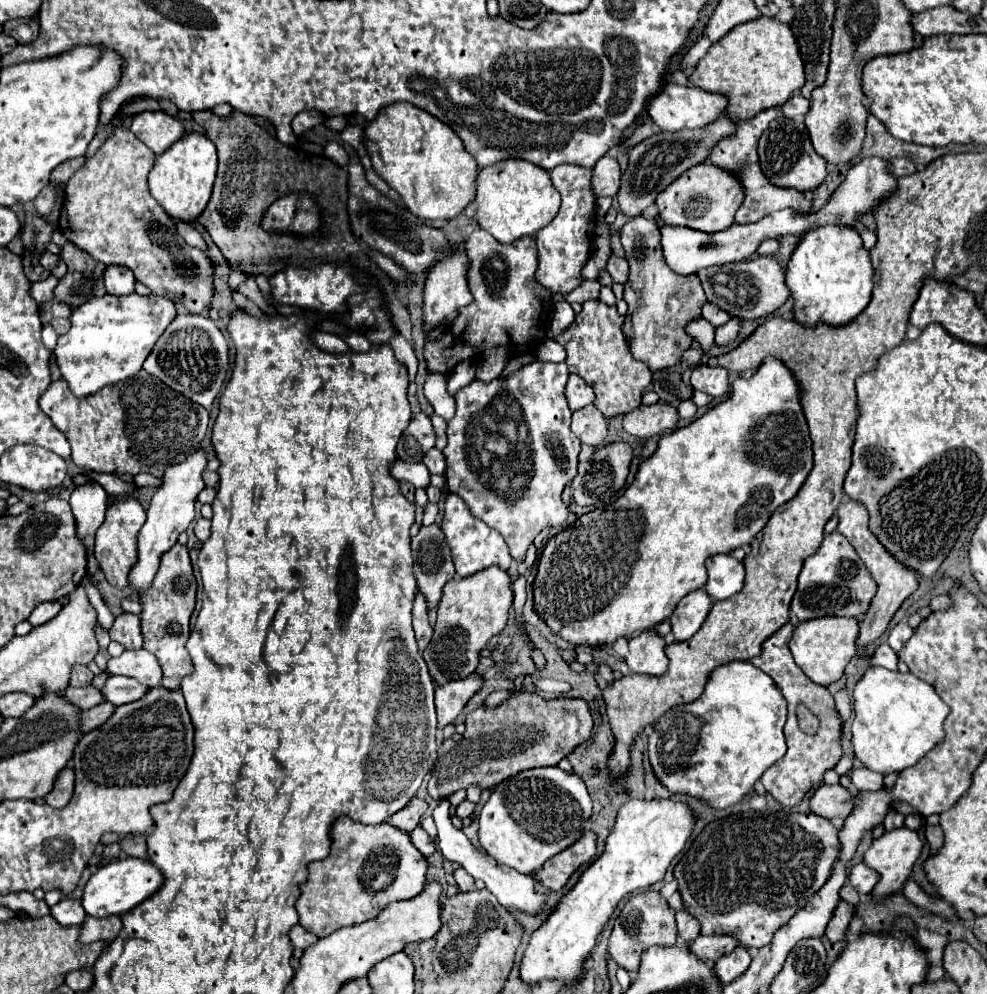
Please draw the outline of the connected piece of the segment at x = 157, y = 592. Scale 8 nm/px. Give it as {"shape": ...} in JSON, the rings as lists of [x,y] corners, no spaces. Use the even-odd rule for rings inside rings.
{"shape":[[[176,544],[166,554],[162,554],[160,570],[154,578],[152,588],[140,598],[142,610],[142,636],[144,648],[158,658],[162,668],[162,684],[168,690],[178,690],[184,676],[192,674],[192,660],[186,650],[186,642],[190,636],[190,616],[196,604],[196,580],[192,574],[192,564],[188,556],[188,548]]]}

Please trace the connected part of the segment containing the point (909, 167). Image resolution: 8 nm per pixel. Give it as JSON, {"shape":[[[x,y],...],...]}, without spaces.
{"shape":[[[894,158],[890,160],[890,170],[900,178],[900,176],[908,176],[916,170],[916,164],[908,158]]]}

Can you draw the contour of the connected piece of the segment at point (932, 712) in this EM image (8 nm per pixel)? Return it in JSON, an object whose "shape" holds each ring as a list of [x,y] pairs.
{"shape":[[[868,668],[864,676],[856,682],[852,690],[852,748],[856,760],[864,766],[888,774],[888,772],[902,772],[908,766],[914,766],[924,754],[928,754],[942,738],[944,738],[944,720],[948,716],[948,708],[942,698],[934,692],[928,682],[914,678],[914,674],[900,674],[890,672],[886,668]]]}

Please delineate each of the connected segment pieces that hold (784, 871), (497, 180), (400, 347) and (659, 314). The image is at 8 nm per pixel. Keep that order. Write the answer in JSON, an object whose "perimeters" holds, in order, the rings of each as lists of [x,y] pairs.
{"perimeters":[[[[746,810],[746,812],[738,812],[738,814],[730,814],[722,820],[716,820],[716,822],[710,822],[692,842],[692,846],[688,848],[688,852],[680,858],[680,862],[674,866],[674,878],[678,882],[678,892],[682,896],[682,902],[684,902],[684,910],[688,914],[692,914],[694,918],[698,918],[700,926],[702,926],[702,934],[704,936],[712,936],[712,934],[728,934],[728,936],[734,936],[742,948],[746,950],[752,950],[752,948],[760,948],[760,946],[766,946],[774,932],[786,922],[790,920],[798,908],[802,908],[812,896],[814,892],[818,892],[822,888],[822,884],[828,880],[830,872],[832,872],[832,864],[836,862],[838,858],[838,850],[840,850],[840,844],[838,844],[838,828],[834,828],[834,824],[822,816],[816,816],[816,814],[800,814],[800,812],[754,812],[754,810]]],[[[500,160],[494,166],[486,166],[478,172],[476,178],[476,204],[478,204],[478,222],[480,228],[490,232],[498,242],[510,244],[522,236],[534,236],[540,228],[550,224],[554,214],[560,208],[560,196],[550,180],[550,172],[542,170],[540,166],[526,162],[526,160]]],[[[396,334],[394,340],[392,340],[392,348],[394,348],[396,356],[402,360],[402,364],[408,368],[408,376],[410,376],[410,380],[414,380],[414,376],[416,376],[416,368],[418,368],[418,360],[416,360],[416,354],[414,354],[412,346],[404,340],[402,334]]],[[[644,214],[634,216],[622,226],[620,240],[630,266],[628,282],[624,286],[624,300],[628,304],[628,312],[624,316],[624,336],[630,344],[630,352],[652,372],[676,366],[692,344],[684,326],[688,320],[700,316],[700,308],[706,302],[702,284],[696,274],[680,276],[668,268],[662,256],[658,224],[654,218],[646,218]]]]}

